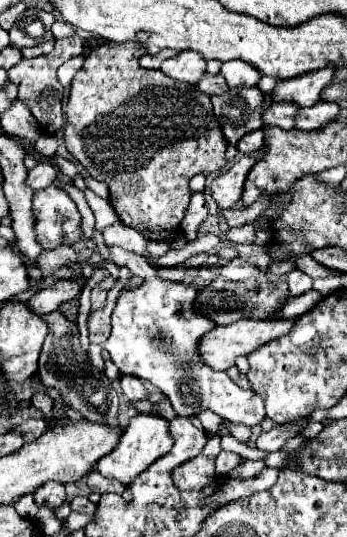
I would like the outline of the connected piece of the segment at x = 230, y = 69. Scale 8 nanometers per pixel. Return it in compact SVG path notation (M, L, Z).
M229 60L221 66L221 74L225 76L229 88L233 86L257 86L261 80L261 74L249 66L249 62L239 62L239 60Z

